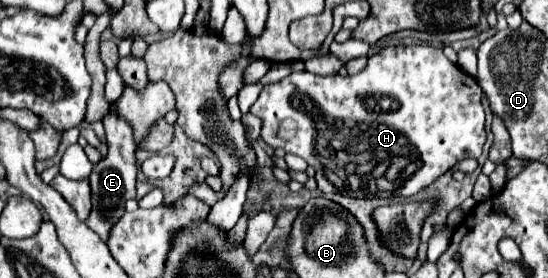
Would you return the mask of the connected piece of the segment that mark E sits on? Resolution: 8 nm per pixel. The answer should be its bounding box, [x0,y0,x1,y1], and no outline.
[87,115,137,239]

